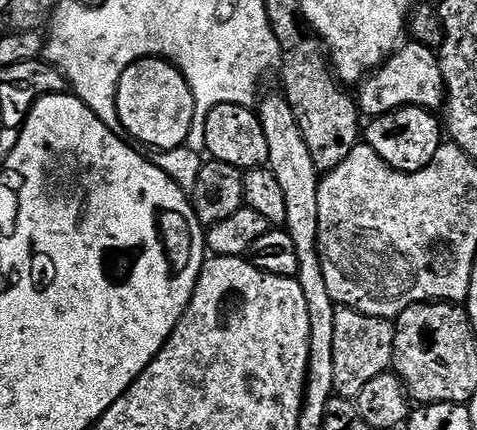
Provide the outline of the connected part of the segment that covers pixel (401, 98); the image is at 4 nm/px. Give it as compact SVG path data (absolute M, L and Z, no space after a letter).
M414 41L404 42L378 71L363 80L357 91L360 112L367 117L384 115L398 107L423 107L435 113L438 107L440 110L444 106L446 97L447 87L443 84L438 54L432 48Z

